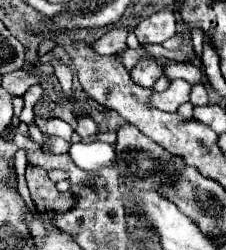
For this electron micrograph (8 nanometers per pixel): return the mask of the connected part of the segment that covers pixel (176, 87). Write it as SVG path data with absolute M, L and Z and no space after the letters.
M176 79L170 83L170 87L164 93L154 91L152 105L156 105L156 109L160 111L176 111L182 103L190 101L190 89L192 89L190 83Z

